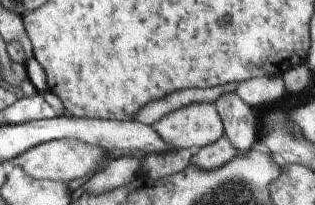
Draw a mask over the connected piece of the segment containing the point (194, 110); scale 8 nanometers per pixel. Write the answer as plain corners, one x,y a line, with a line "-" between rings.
192,103
161,117
153,124
173,148
203,148
217,142
225,129
215,103

